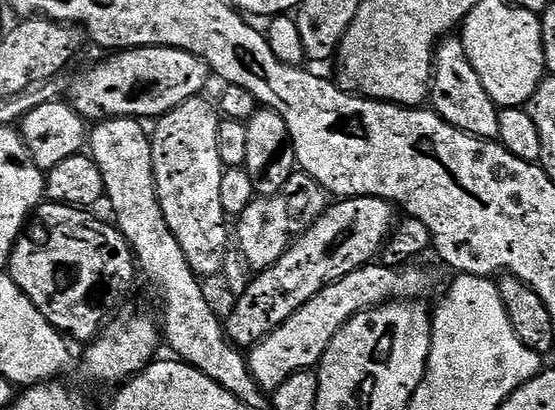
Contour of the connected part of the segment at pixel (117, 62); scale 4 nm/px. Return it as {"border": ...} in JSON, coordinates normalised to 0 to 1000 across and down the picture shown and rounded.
{"border":[[[241,117],[198,137],[198,146],[142,178],[132,205],[128,251],[155,295],[180,298],[207,283],[288,288],[330,249],[360,237],[380,198],[375,156],[337,122]]]}

